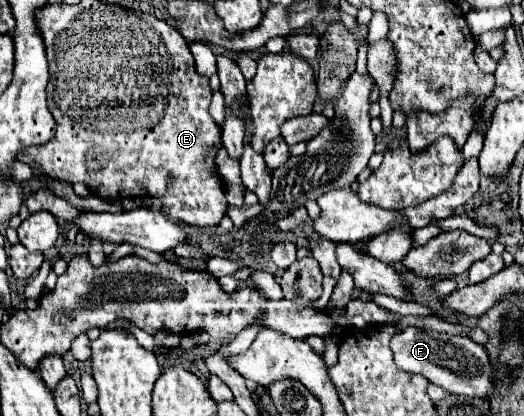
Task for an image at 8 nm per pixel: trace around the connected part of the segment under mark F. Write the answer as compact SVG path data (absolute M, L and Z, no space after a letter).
M409 326L391 338L391 350L395 354L395 364L401 370L409 374L421 374L451 394L485 400L493 394L493 366L489 362L489 354L485 346L467 336L449 336Z

